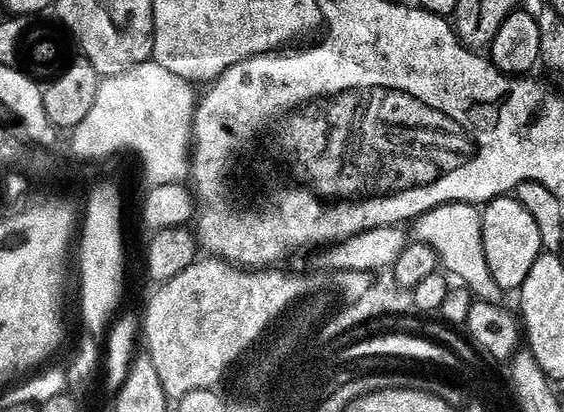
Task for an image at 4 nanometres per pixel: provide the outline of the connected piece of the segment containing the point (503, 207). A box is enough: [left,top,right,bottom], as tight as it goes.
[481,195,543,293]

